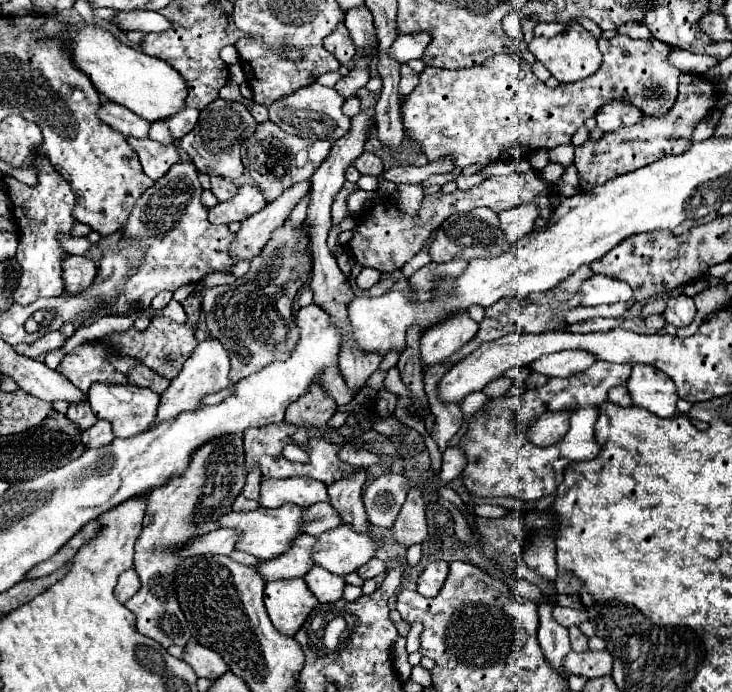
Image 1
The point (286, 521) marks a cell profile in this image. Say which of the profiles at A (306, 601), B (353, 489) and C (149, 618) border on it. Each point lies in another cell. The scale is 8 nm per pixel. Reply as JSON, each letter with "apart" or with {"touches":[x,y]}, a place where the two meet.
{"A":"apart","B":"apart","C":{"touches":[221,518]}}

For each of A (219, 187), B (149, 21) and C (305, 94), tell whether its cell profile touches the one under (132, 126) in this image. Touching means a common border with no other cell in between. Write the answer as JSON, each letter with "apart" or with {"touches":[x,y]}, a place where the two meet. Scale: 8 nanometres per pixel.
{"A":"apart","B":"apart","C":"apart"}

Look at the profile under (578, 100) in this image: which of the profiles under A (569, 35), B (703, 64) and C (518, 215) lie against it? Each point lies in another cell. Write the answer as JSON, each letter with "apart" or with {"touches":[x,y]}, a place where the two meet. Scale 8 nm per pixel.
{"A":{"touches":[591,73]},"B":{"touches":[671,63]},"C":"apart"}

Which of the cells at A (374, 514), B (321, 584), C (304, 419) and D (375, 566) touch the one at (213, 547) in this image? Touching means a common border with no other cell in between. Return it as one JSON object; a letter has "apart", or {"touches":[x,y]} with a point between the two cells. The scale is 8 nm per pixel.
{"A":"apart","B":"apart","C":"apart","D":"apart"}

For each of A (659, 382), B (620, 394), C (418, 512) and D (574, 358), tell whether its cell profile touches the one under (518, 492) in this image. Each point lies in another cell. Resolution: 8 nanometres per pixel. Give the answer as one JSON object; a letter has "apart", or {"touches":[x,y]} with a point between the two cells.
{"A":{"touches":[630,375]},"B":{"touches":[612,386]},"C":"apart","D":{"touches":[572,375]}}

